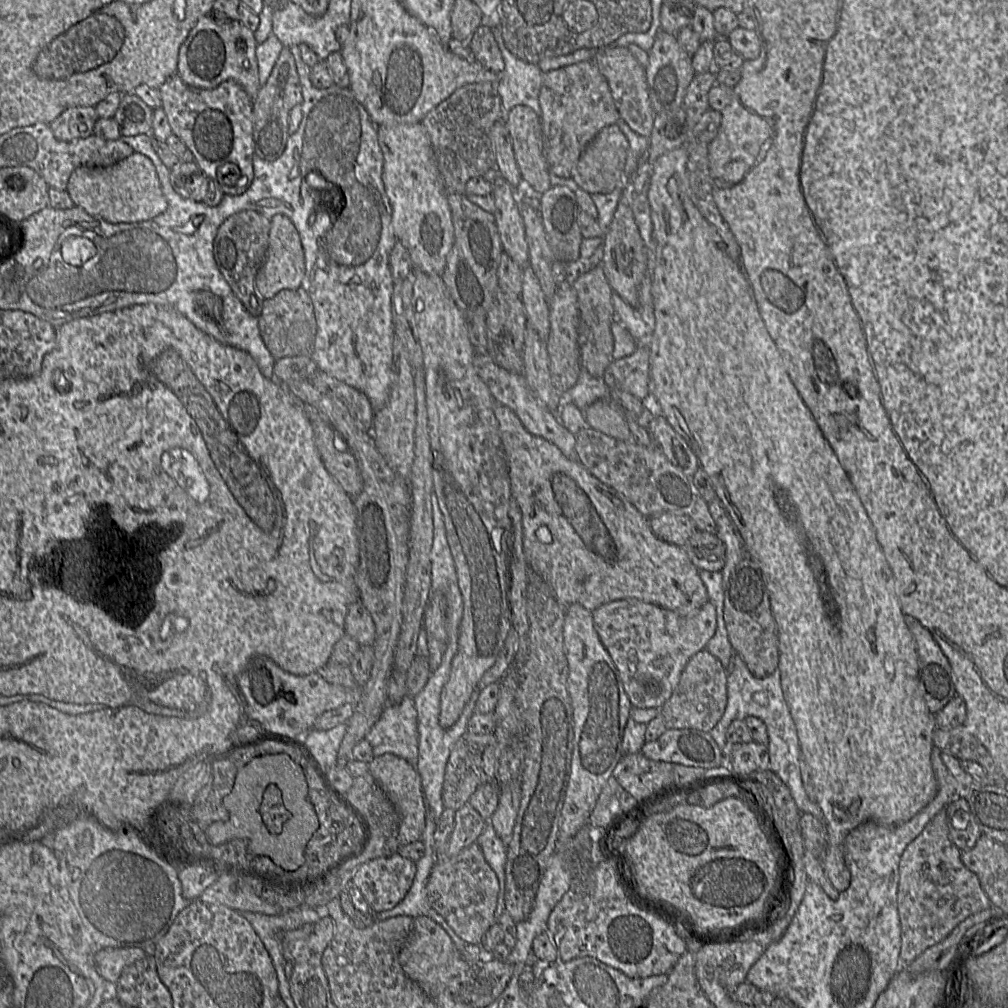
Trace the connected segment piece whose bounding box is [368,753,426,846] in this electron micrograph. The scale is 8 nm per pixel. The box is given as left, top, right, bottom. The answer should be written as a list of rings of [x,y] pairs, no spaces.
[[[391,753],[374,757],[373,760],[368,763],[368,766],[368,772],[380,785],[399,815],[398,841],[400,846],[420,840],[425,828],[426,809],[421,786],[421,777],[416,768],[409,764],[404,758]]]

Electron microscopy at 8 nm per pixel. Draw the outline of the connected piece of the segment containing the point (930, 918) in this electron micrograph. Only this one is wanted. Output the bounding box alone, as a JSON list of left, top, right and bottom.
[897,807,992,966]

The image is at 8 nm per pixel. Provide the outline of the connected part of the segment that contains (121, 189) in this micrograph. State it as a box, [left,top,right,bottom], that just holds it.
[66,152,168,223]

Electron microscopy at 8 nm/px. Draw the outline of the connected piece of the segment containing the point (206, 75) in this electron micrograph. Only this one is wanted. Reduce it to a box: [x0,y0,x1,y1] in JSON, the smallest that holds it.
[177,14,261,100]

